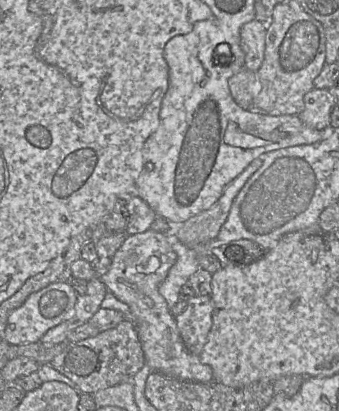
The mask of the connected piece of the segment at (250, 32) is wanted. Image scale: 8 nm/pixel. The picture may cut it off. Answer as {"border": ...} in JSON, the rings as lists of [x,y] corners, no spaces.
{"border":[[[257,19],[245,23],[240,30],[240,45],[245,55],[245,68],[257,72],[265,52],[266,30]]]}

